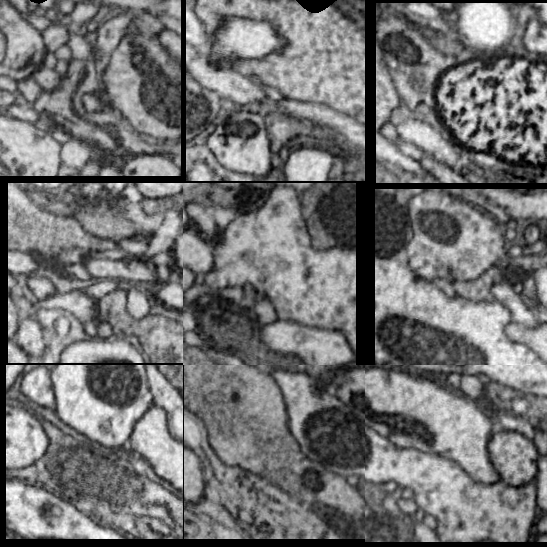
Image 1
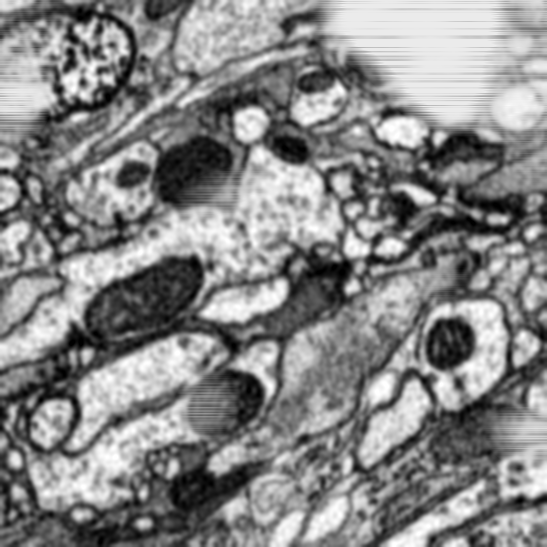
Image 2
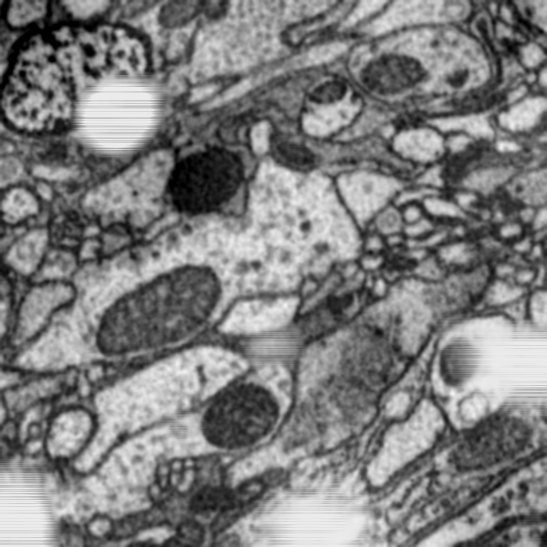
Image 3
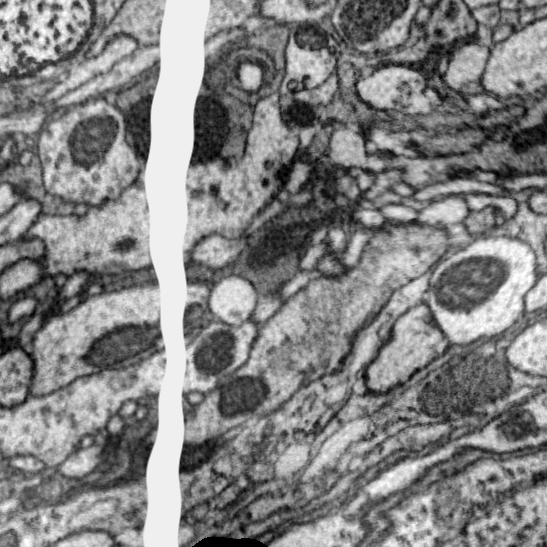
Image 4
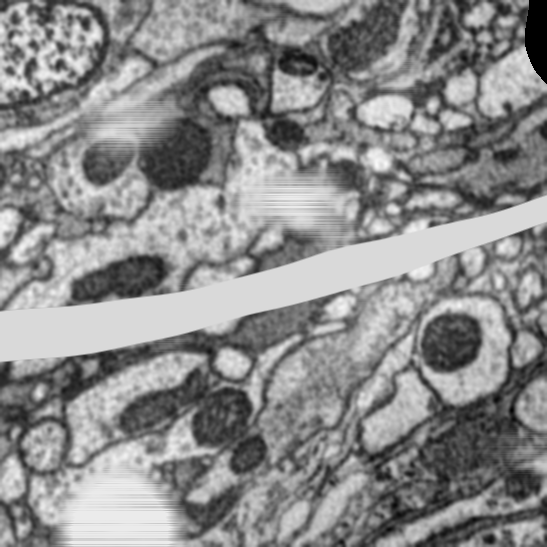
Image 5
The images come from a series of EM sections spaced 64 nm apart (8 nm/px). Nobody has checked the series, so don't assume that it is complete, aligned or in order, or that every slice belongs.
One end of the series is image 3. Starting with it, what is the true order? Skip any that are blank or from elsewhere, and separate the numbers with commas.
3, 2, 1, 5, 4

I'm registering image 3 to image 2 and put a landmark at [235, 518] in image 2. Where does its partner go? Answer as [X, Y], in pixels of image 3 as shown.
[249, 532]

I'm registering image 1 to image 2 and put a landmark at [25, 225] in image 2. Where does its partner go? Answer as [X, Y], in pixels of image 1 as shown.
[541, 268]

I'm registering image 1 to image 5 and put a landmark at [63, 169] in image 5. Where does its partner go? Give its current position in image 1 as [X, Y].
[487, 239]

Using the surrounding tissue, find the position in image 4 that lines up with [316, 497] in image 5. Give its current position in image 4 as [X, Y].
[311, 447]

